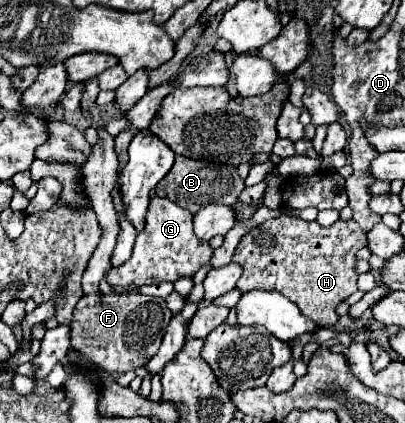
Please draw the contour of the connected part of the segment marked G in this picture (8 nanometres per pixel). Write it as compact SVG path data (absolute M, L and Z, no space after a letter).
M153 197L149 203L145 229L137 235L131 259L107 273L109 285L153 285L161 281L177 281L183 275L197 273L205 263L209 263L213 249L207 241L201 241L193 233L193 215L187 209L181 209L169 199Z

